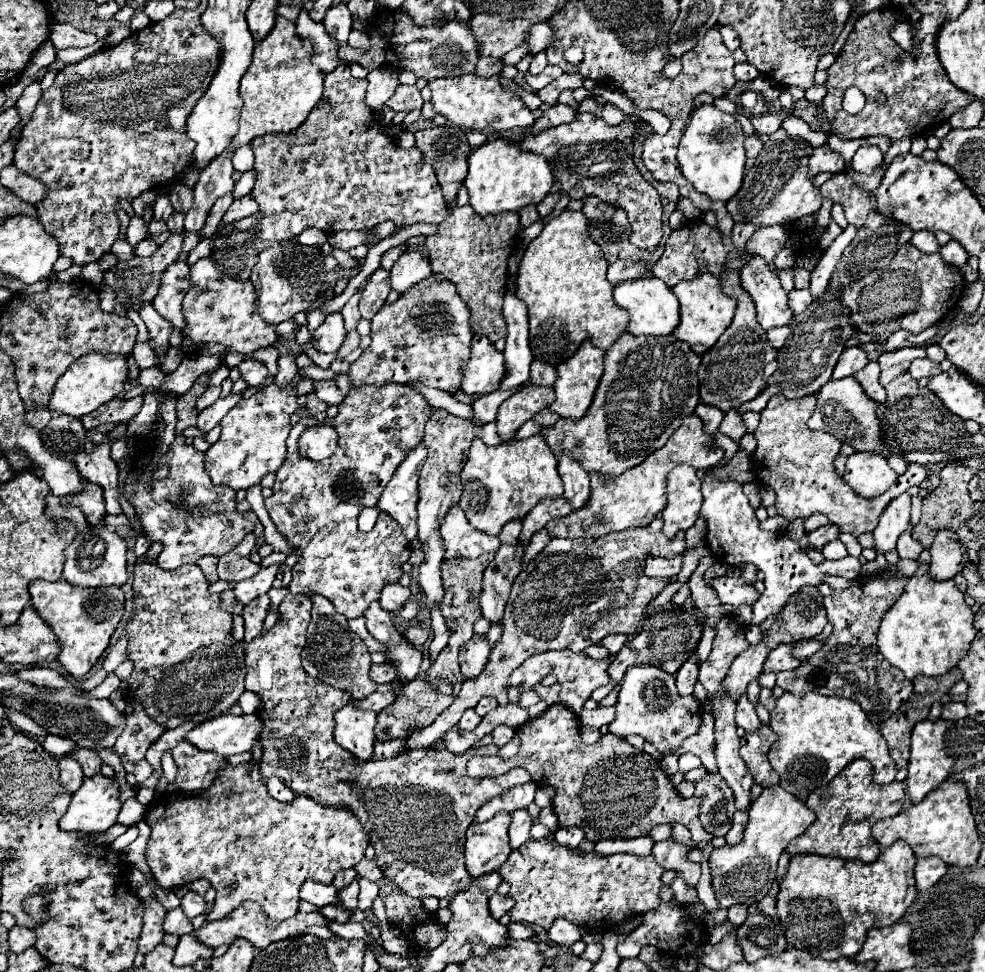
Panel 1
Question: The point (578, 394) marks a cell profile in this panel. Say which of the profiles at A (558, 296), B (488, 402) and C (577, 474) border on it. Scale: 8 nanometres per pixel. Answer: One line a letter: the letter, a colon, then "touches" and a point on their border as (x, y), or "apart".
A: touches (578, 347)
B: apart
C: apart

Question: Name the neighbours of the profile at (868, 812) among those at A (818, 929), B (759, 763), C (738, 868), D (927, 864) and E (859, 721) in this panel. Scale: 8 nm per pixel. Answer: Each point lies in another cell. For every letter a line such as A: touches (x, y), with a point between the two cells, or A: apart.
A: touches (838, 857)
B: apart
C: touches (807, 827)
D: apart
E: touches (845, 767)

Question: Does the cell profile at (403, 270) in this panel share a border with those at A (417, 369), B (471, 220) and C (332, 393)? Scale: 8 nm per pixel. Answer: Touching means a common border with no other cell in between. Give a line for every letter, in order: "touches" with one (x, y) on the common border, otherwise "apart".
A: touches (416, 283)
B: touches (428, 259)
C: apart

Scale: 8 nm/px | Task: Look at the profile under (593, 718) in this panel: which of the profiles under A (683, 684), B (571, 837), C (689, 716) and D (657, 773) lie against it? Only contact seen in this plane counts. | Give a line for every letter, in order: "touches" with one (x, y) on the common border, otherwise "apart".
A: apart
B: apart
C: touches (614, 716)
D: touches (579, 720)

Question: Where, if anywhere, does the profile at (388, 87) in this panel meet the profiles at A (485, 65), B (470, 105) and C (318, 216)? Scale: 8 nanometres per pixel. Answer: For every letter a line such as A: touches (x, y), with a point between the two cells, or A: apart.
A: apart
B: apart
C: touches (364, 98)

